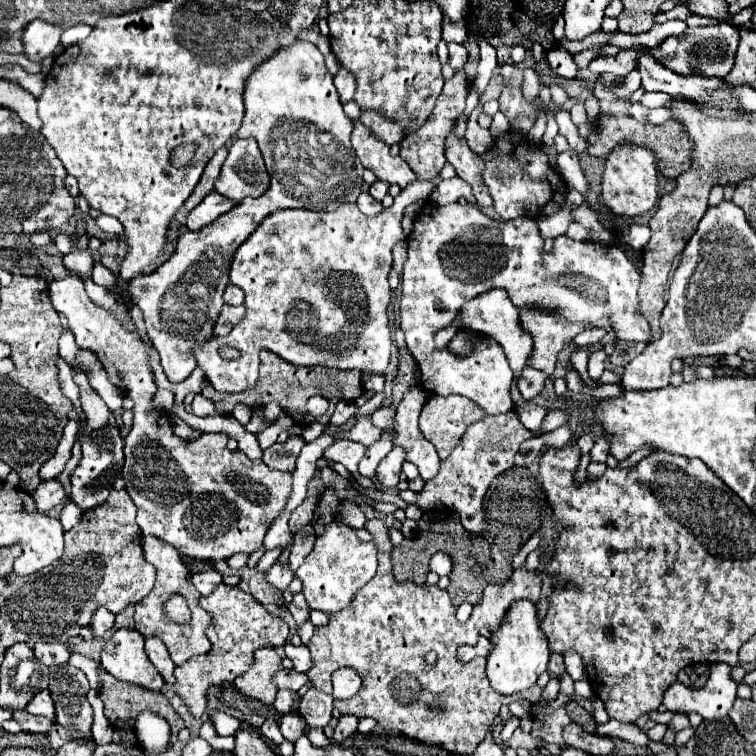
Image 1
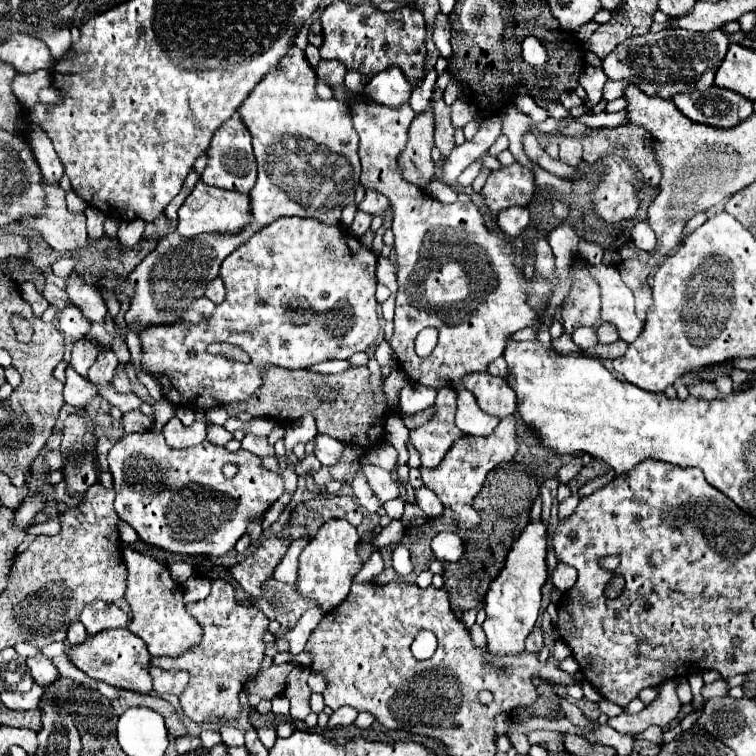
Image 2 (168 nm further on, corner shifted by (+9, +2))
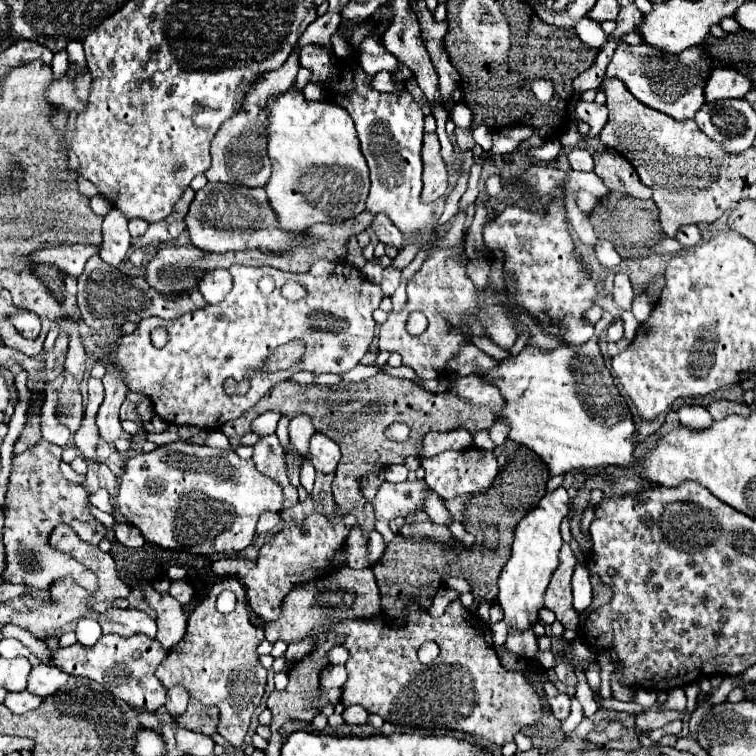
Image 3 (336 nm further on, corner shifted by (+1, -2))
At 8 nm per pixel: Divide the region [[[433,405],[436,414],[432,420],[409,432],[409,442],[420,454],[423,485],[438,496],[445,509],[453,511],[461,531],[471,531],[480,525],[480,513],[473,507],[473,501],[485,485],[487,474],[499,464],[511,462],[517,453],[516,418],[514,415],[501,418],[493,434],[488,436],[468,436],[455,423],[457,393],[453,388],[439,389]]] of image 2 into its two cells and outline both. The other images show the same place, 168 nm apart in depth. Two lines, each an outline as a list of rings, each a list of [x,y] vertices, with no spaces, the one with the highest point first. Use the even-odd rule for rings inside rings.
[[[453,388],[439,389],[433,405],[436,414],[432,420],[409,432],[409,442],[420,454],[421,467],[429,469],[439,466],[451,445],[465,436],[455,423],[457,393]]]
[[[505,416],[501,418],[493,434],[488,436],[462,436],[451,445],[450,450],[436,468],[420,467],[422,483],[438,496],[445,509],[453,511],[453,518],[461,531],[471,531],[479,527],[480,513],[473,507],[473,501],[485,485],[487,474],[499,464],[512,461],[518,450],[516,418]]]

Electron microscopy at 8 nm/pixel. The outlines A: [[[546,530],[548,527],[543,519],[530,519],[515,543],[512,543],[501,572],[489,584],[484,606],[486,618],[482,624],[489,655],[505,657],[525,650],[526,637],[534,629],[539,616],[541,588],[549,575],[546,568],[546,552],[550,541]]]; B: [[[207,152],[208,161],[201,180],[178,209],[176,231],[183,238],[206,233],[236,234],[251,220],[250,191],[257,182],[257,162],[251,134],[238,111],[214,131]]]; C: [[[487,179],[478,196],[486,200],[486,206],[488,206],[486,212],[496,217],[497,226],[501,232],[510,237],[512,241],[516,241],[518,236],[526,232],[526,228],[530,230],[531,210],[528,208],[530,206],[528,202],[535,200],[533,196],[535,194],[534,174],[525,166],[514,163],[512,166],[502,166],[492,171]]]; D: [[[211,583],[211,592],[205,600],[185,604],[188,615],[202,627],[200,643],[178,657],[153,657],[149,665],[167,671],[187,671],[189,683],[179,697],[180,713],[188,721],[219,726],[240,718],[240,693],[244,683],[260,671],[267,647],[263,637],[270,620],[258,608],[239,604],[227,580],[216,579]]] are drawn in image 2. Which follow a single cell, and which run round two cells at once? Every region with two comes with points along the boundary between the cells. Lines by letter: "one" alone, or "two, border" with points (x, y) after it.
A: one
B: two, border (201, 180), (210, 185), (249, 193)
C: two, border (527, 207), (520, 205), (506, 207), (496, 216)
D: one

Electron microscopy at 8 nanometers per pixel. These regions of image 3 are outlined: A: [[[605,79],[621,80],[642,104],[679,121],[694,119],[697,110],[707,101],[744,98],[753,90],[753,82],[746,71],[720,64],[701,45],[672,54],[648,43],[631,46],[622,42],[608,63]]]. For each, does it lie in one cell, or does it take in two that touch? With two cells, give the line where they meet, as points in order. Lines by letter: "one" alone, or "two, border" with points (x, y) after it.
A: two, border (719, 63), (707, 78), (703, 90), (706, 101)

